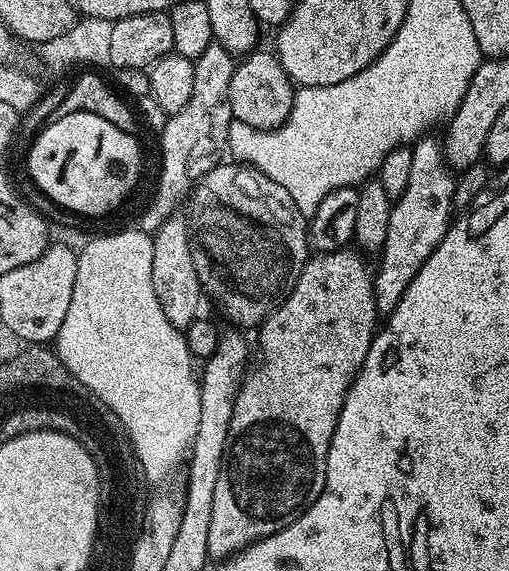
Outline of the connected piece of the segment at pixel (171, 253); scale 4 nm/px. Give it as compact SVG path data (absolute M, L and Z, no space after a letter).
M182 214L169 216L152 234L152 290L156 290L156 302L164 310L164 318L172 326L185 330L199 319L204 296L204 280L198 277L198 264L190 253L192 233L187 217Z

